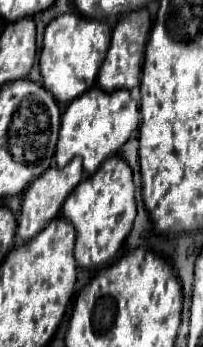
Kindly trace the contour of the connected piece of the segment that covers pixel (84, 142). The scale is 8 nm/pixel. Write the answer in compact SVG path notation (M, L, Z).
M101 88L87 90L87 94L75 98L75 102L71 102L61 116L61 132L55 152L57 168L67 166L75 156L79 156L83 160L83 170L87 174L95 174L95 170L99 170L105 158L121 150L121 146L129 140L131 132L139 128L139 124L141 124L139 104L131 98L129 90L115 92L103 92Z

